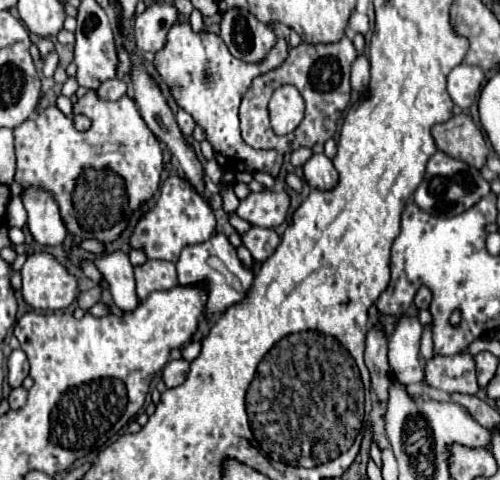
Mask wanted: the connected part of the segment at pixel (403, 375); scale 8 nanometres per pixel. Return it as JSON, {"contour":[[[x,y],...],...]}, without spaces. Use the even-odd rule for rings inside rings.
{"contour":[[[403,315],[389,337],[389,365],[395,373],[395,379],[403,385],[425,381],[423,361],[419,357],[421,331],[423,325],[417,317]]]}

